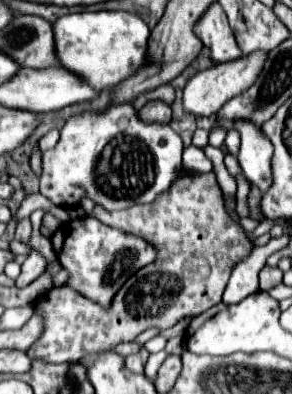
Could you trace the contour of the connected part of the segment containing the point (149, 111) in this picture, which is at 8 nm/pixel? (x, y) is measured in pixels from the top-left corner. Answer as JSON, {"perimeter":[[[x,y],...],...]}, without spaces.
{"perimeter":[[[149,101],[145,107],[139,109],[139,119],[143,123],[159,123],[159,125],[167,125],[171,121],[171,107],[163,101]]]}

